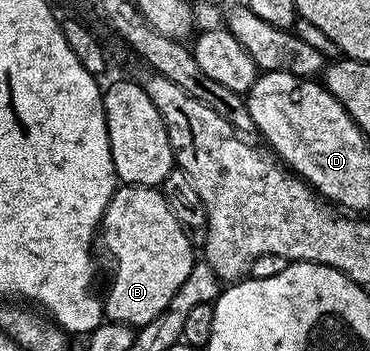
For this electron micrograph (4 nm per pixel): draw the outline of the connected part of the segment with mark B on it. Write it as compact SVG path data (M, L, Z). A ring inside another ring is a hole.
M132 185L118 186L113 192L111 201L107 205L105 215L101 218L99 239L105 242L107 250L113 254L117 262L117 272L113 275L113 288L109 296L104 296L105 319L115 323L127 323L136 329L147 321L155 321L163 309L175 297L179 285L187 281L187 273L191 273L195 262L194 244L189 242L189 234L181 228L175 213L167 205L157 187L134 187Z

